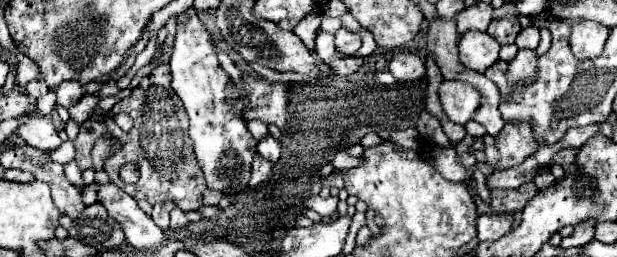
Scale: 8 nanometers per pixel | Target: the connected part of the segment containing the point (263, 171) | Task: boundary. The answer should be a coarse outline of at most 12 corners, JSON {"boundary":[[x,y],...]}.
{"boundary":[[260,155],[252,161],[250,185],[260,185],[268,177],[272,165]]}

